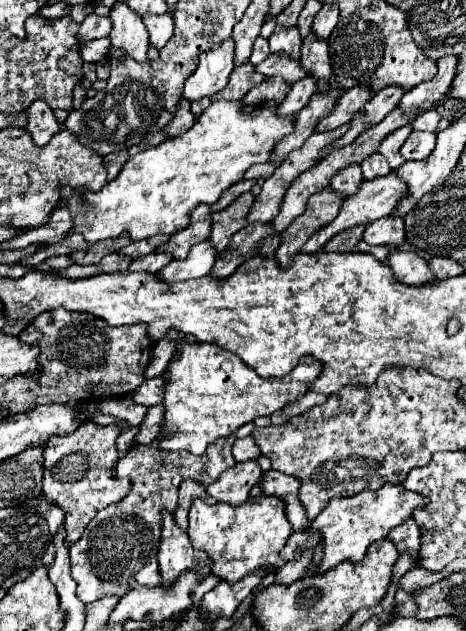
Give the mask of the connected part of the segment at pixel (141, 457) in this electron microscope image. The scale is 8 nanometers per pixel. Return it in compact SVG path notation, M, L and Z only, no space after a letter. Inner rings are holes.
M230 435L228 439L218 439L200 457L188 451L164 451L158 447L158 441L152 441L148 445L138 443L118 461L116 476L132 479L130 493L116 505L110 505L104 511L100 511L96 519L88 523L84 535L70 545L72 579L78 583L78 599L82 603L88 605L104 595L122 597L126 591L138 585L156 587L158 583L162 583L156 559L162 531L160 511L176 511L178 487L184 479L194 479L202 485L210 485L220 477L220 473L234 467L234 439L234 435Z

